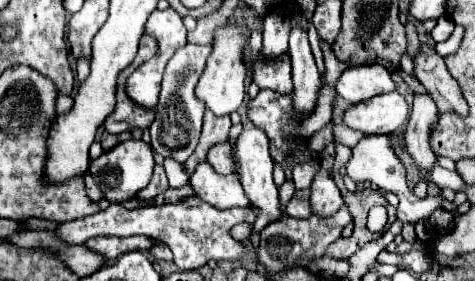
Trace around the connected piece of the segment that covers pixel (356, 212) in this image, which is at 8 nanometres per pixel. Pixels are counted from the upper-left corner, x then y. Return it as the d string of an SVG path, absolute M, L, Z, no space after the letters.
M332 169L331 172L336 186L340 188L340 194L342 194L342 198L344 198L344 202L348 204L348 210L350 210L350 214L352 214L354 230L360 230L360 228L362 228L364 234L366 234L366 238L370 240L372 234L366 230L366 216L368 216L368 210L370 210L374 204L384 204L384 206L388 208L388 214L396 214L396 208L390 206L390 204L382 198L380 192L374 192L374 190L370 190L370 188L360 190L360 192L350 192L350 190L346 190L339 170Z

